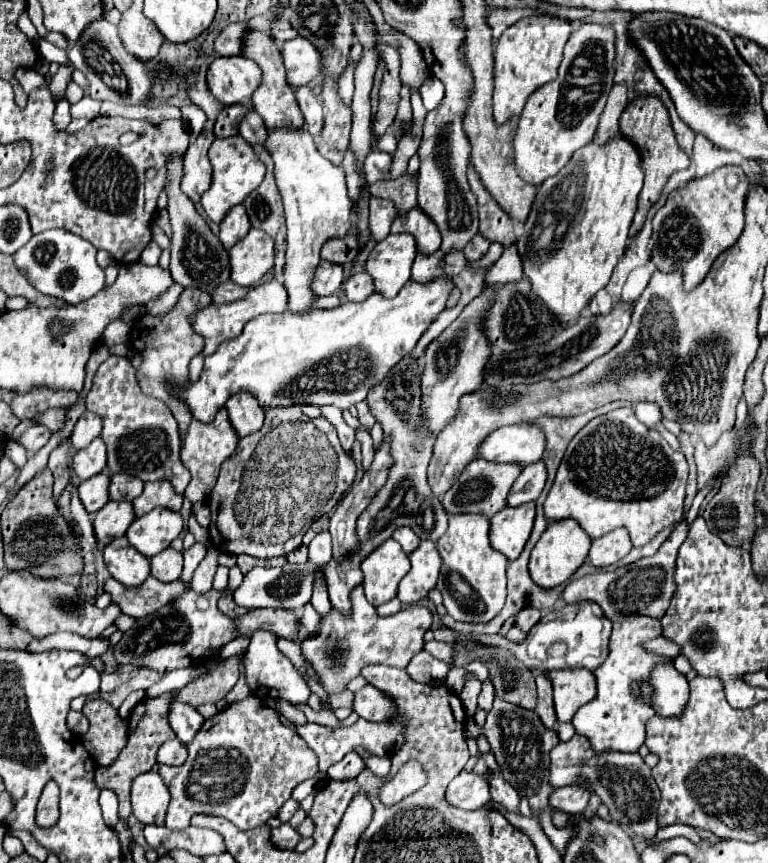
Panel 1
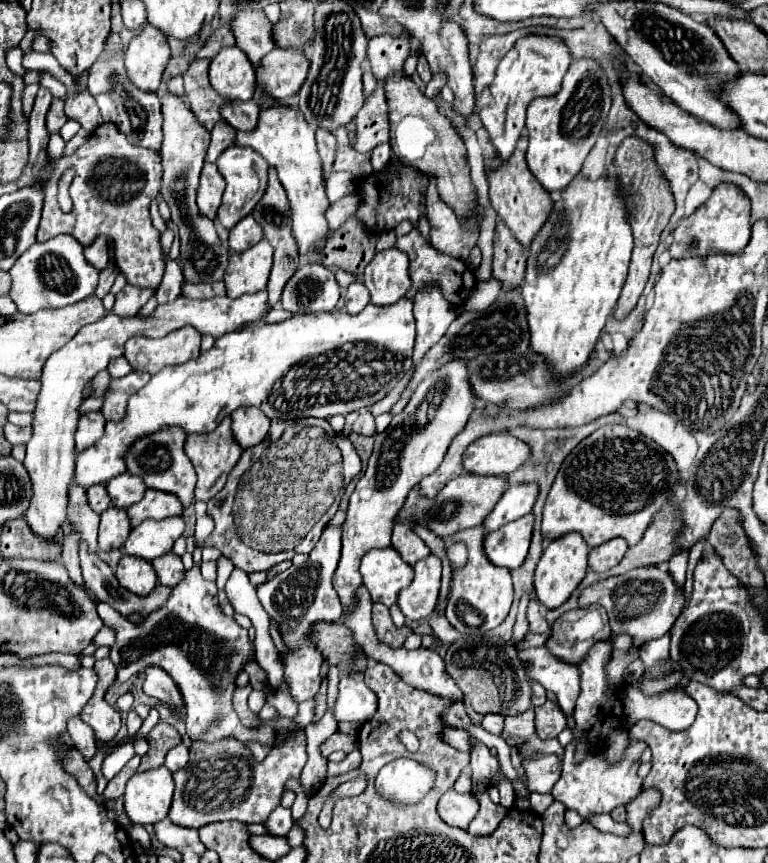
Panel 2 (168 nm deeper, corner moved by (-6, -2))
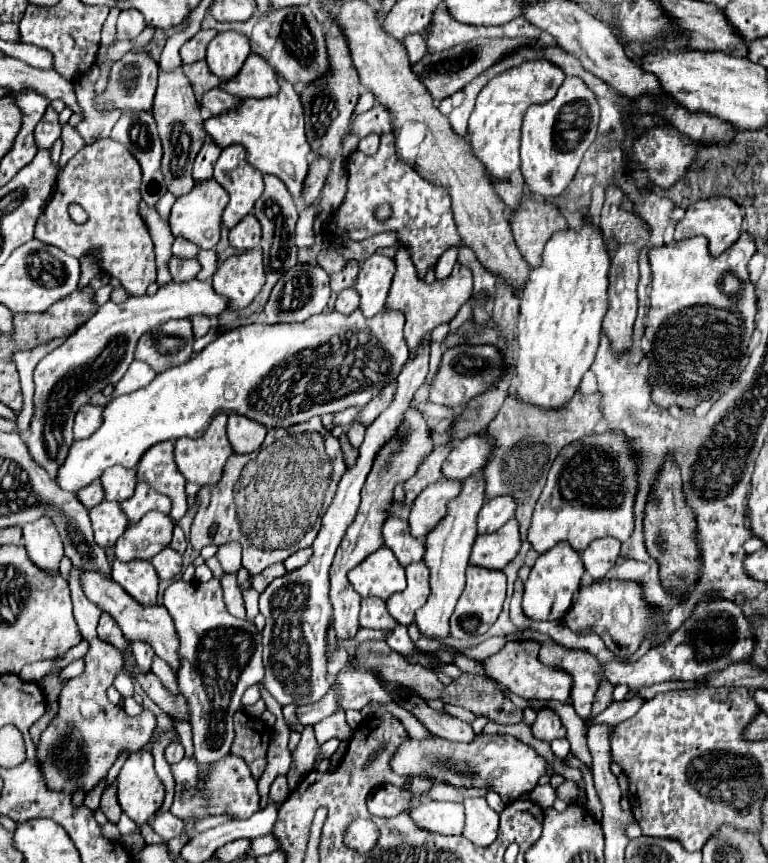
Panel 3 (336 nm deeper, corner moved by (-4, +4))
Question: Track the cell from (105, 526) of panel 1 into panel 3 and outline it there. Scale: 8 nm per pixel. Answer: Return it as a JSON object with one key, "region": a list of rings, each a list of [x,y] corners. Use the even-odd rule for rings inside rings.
{"region":[[[108,500],[100,502],[90,510],[90,520],[94,530],[94,540],[102,548],[112,546],[128,528],[128,520],[120,510],[118,502],[108,502]]]}

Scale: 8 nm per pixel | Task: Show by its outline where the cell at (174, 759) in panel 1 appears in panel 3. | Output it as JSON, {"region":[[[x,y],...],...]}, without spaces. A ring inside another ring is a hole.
{"region":[[[172,742],[168,748],[166,748],[166,760],[170,764],[174,762],[180,762],[184,758],[184,746],[180,742]]]}

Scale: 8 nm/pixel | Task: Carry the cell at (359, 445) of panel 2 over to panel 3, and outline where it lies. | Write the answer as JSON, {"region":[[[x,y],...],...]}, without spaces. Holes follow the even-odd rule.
{"region":[[[346,434],[340,436],[340,444],[342,444],[342,450],[344,450],[344,458],[346,458],[346,466],[352,466],[356,464],[356,458],[358,458],[358,448],[354,448],[348,440]]]}

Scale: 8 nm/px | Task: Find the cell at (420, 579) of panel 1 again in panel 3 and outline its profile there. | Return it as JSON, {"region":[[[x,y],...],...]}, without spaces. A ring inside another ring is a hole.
{"region":[[[420,560],[406,566],[406,578],[408,578],[406,590],[396,592],[386,602],[388,612],[398,620],[398,624],[404,626],[408,626],[414,620],[414,612],[426,604],[426,598],[430,594],[430,584],[428,584],[430,570]]]}

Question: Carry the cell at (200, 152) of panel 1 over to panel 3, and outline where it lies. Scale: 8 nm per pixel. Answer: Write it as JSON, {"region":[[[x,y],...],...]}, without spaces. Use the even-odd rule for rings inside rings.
{"region":[[[214,178],[206,180],[206,184],[194,184],[192,192],[176,200],[176,204],[172,206],[170,214],[172,234],[174,236],[180,234],[182,238],[194,242],[200,248],[214,248],[216,242],[220,240],[220,216],[226,204],[228,204],[226,190]]]}

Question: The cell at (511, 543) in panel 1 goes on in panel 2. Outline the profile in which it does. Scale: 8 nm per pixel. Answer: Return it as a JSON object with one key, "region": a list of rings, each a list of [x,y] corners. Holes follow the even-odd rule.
{"region":[[[526,514],[524,518],[518,518],[516,522],[510,522],[508,526],[494,530],[492,534],[486,534],[484,536],[486,558],[494,566],[502,566],[508,570],[522,566],[530,546],[532,526],[534,526],[534,518],[532,514]]]}

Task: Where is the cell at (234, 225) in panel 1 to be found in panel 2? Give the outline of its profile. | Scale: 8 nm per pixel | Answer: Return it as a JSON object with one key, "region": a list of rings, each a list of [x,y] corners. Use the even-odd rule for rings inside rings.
{"region":[[[252,216],[242,218],[232,230],[230,230],[230,248],[234,252],[244,252],[248,248],[252,248],[254,244],[258,244],[262,240],[262,230],[256,224],[256,220]]]}

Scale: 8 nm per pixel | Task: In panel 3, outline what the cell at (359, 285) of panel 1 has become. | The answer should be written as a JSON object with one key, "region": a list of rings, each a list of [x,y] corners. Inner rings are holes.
{"region":[[[346,288],[338,294],[338,300],[336,300],[336,310],[342,312],[342,314],[350,314],[358,308],[358,292],[354,288]]]}

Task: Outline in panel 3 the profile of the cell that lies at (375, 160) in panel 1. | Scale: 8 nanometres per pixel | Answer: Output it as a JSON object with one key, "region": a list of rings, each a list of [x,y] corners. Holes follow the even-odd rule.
{"region":[[[370,134],[370,136],[366,136],[366,138],[360,140],[358,150],[364,152],[364,154],[368,154],[368,156],[372,156],[374,152],[378,152],[378,146],[380,146],[380,138],[376,134]]]}

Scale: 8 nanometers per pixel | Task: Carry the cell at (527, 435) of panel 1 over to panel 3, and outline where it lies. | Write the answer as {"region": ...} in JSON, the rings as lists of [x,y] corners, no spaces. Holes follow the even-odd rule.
{"region":[[[468,436],[452,448],[442,472],[452,480],[476,476],[486,468],[486,462],[490,462],[490,452],[494,452],[494,440],[490,440],[490,436]]]}

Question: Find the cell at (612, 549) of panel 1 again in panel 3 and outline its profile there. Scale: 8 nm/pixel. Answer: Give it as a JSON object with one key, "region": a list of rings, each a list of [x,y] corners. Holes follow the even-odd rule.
{"region":[[[598,538],[590,544],[590,548],[586,548],[582,552],[582,562],[586,566],[586,572],[598,580],[604,578],[606,572],[614,566],[616,558],[620,556],[620,540],[610,538]]]}

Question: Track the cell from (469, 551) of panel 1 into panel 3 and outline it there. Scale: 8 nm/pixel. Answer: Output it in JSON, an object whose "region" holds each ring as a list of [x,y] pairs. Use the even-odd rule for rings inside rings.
{"region":[[[474,564],[468,566],[466,572],[466,588],[456,604],[456,610],[450,618],[450,636],[452,638],[472,638],[484,634],[500,616],[502,604],[506,598],[506,576],[502,570],[478,568]]]}

